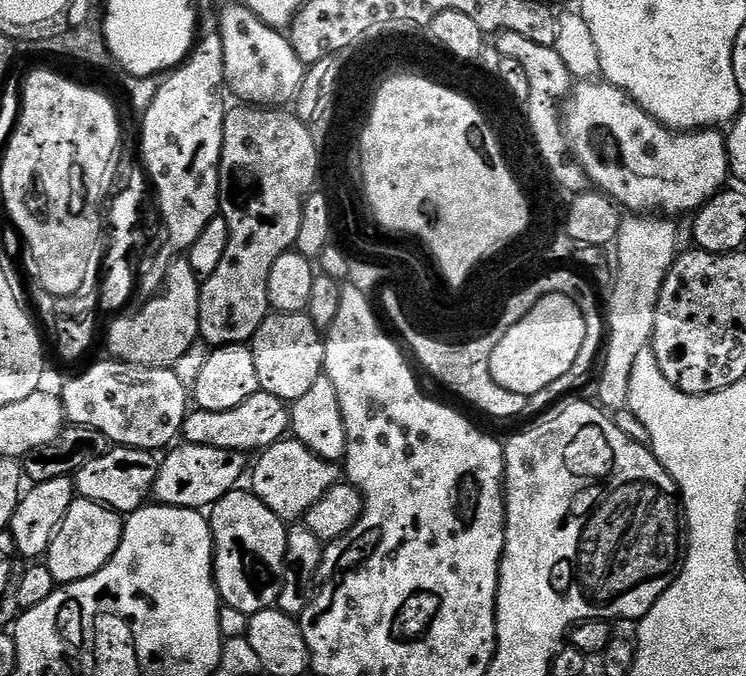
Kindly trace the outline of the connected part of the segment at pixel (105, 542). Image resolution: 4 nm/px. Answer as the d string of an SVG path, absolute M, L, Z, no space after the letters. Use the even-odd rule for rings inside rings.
M77 498L72 501L70 510L56 531L52 545L46 553L46 563L50 574L54 574L57 585L73 584L82 578L90 578L98 574L114 558L118 546L124 537L124 520L121 513L104 504L96 504L93 500Z

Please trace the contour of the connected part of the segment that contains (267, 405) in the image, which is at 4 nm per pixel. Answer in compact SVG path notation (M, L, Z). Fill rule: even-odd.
M255 392L242 406L234 410L202 410L196 408L184 417L180 436L185 444L214 446L222 450L234 450L245 454L268 448L285 439L290 432L290 408L285 401L269 392ZM256 448L256 449L255 449ZM253 451L253 452L252 452Z

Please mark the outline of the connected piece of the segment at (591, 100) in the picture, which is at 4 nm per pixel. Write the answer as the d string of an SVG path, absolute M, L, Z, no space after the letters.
M600 78L580 80L573 87L562 116L564 135L571 155L584 169L589 181L606 196L611 196L621 209L632 214L663 214L677 218L683 212L695 213L729 183L728 146L720 130L677 132L659 124L628 93Z

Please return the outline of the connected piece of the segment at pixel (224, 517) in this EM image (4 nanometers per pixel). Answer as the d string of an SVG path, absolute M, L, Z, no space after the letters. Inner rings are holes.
M251 490L227 492L221 500L212 505L210 523L213 550L212 575L216 577L216 588L220 591L221 601L234 606L234 610L242 610L242 614L246 614L248 617L273 607L282 594L289 525L280 517L275 516L270 510L270 506L262 503L256 497L256 493Z

